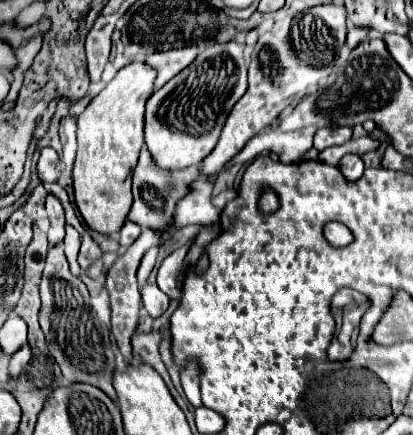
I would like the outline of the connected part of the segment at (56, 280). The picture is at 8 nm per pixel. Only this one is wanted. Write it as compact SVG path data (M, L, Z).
M54 194L46 196L46 214L50 220L48 242L56 246L50 246L46 254L46 268L40 284L40 296L42 296L40 326L46 334L46 342L50 344L50 354L58 362L68 382L96 384L100 390L108 392L112 400L116 400L116 392L112 386L112 372L116 368L116 358L110 348L110 338L108 338L110 330L100 320L94 320L90 308L90 296L84 282L72 276L72 272L68 270L68 262L60 246L64 240L64 208Z

